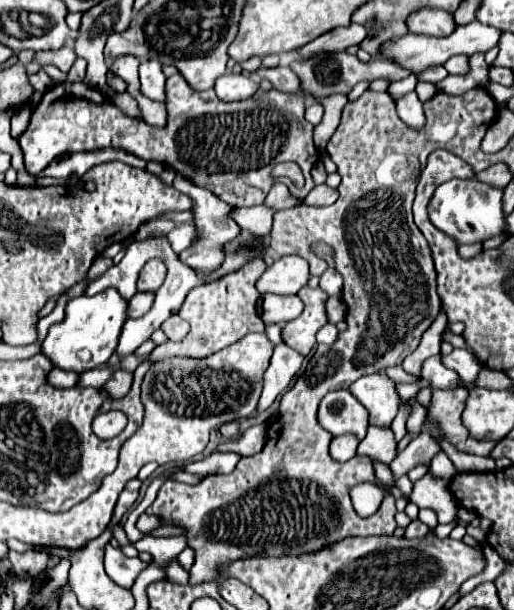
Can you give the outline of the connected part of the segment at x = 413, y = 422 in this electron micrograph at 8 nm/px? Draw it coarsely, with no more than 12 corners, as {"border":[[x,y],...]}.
{"border":[[413,401],[407,431],[413,437],[421,433],[425,407]]}

